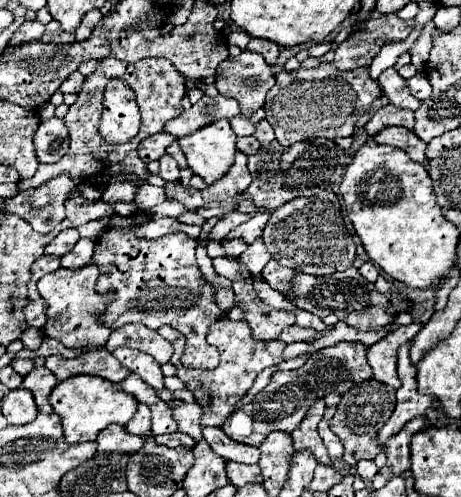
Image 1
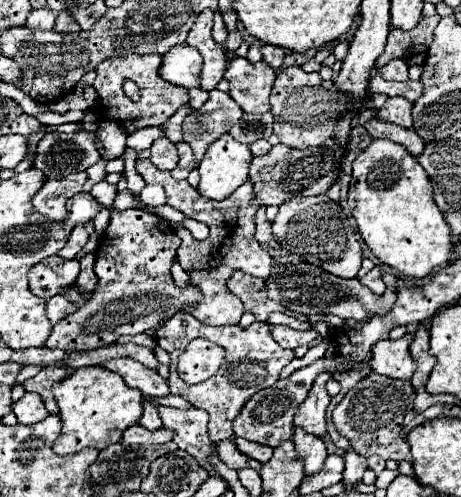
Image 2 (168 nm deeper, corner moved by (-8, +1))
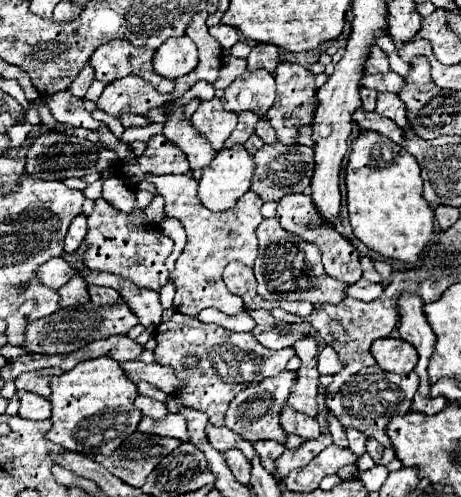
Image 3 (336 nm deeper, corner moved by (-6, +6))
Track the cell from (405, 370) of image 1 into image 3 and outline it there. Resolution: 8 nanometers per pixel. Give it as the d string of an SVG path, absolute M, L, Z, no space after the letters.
M402 292L400 298L398 298L398 316L400 316L398 332L400 332L400 338L410 342L418 350L418 354L420 354L420 360L418 360L414 372L420 376L418 392L422 396L426 396L430 392L426 364L428 364L430 354L434 350L436 336L434 336L430 324L426 322L422 306L424 306L424 302L416 294L412 294L412 292Z

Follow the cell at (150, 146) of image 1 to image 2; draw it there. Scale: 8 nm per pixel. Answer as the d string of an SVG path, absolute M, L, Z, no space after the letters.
M160 137L152 143L150 147L150 161L158 167L158 169L174 169L176 167L176 161L178 161L178 153L176 153L176 145L168 139L168 137Z

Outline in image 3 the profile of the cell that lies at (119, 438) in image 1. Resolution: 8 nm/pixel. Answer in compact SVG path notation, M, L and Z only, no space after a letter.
M168 414L162 420L152 420L144 416L138 424L138 430L148 432L148 434L158 434L158 436L172 436L182 442L188 442L186 418L182 414Z

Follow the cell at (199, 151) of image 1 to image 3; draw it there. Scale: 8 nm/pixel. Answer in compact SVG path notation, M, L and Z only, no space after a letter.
M236 144L230 150L220 150L218 156L204 168L200 186L198 186L198 198L202 204L212 212L226 212L236 206L240 196L244 196L250 190L250 178L252 178L252 156L246 152L242 144Z

